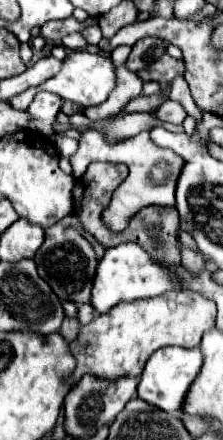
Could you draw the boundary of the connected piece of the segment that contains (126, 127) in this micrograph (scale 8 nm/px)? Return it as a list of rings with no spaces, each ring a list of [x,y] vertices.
[[[76,113],[70,117],[70,121],[74,125],[84,125],[84,127],[92,127],[92,129],[100,131],[110,143],[124,141],[150,127],[163,127],[175,133],[184,132],[182,124],[157,120],[150,113],[126,113],[126,115],[118,115],[118,117],[108,117],[102,121],[90,121],[84,113]]]

